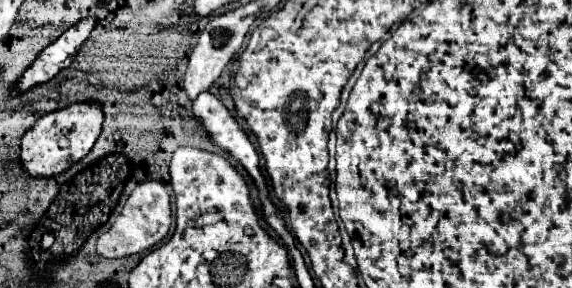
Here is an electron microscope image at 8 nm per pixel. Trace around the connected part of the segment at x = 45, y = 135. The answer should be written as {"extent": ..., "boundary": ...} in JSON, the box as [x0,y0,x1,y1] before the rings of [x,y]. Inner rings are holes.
{"extent":[20,99,104,177],"boundary":[[[90,99],[90,101],[82,101],[82,103],[70,103],[64,109],[42,115],[34,123],[34,127],[30,127],[26,131],[26,135],[22,137],[20,161],[22,161],[24,169],[34,177],[50,177],[50,175],[56,175],[56,173],[62,173],[64,169],[68,169],[70,163],[80,161],[92,149],[94,141],[98,139],[98,135],[102,131],[102,123],[104,123],[102,109],[104,107],[100,101]],[[62,137],[66,137],[70,141],[68,147],[60,147]]]}

